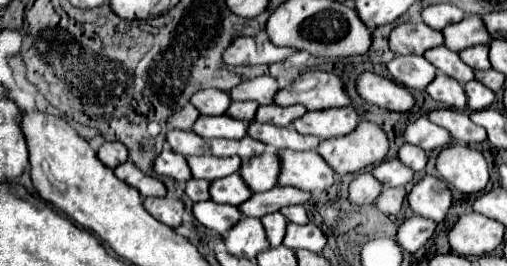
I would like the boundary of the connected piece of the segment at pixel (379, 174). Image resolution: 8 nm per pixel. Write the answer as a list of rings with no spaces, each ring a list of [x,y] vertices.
[[[400,159],[384,161],[372,169],[372,175],[386,187],[404,187],[414,179],[414,171],[404,167]]]

